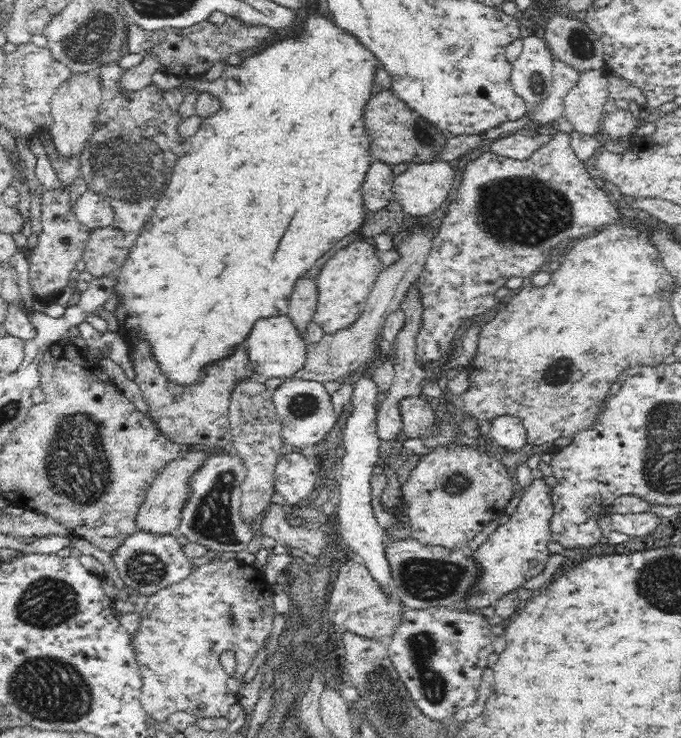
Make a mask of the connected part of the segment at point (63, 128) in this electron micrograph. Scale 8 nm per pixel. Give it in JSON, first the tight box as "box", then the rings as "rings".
{"box":[48,72,102,157],"rings":[[[73,72],[52,92],[50,112],[54,124],[48,132],[52,133],[52,140],[58,154],[79,157],[82,145],[93,133],[97,112],[102,103],[102,86],[101,74]]]}

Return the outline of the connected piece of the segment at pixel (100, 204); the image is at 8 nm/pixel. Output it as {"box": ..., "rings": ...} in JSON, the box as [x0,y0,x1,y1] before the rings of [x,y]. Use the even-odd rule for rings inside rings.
{"box":[74,188,114,229],"rings":[[[89,188],[82,192],[74,206],[76,219],[91,229],[106,226],[114,220],[114,212],[110,210],[109,203],[99,193]]]}

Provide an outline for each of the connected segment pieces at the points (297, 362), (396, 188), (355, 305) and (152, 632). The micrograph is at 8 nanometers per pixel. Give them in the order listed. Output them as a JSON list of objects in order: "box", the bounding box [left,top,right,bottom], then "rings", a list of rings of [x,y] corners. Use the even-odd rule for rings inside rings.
[{"box":[241,315,307,379],"rings":[[[278,315],[257,320],[246,340],[241,344],[254,365],[256,375],[260,378],[287,379],[304,368],[307,360],[307,342],[302,332],[294,325],[290,315]]]},{"box":[391,161,456,217],"rings":[[[442,161],[411,163],[407,170],[394,177],[391,188],[394,200],[405,215],[409,214],[414,217],[431,215],[448,200],[454,178],[456,178],[454,174],[456,174],[455,164]]]},{"box":[312,239,383,334],"rings":[[[363,239],[336,251],[316,277],[319,298],[312,320],[323,328],[326,334],[334,334],[352,326],[365,310],[366,298],[383,270],[377,250]]]},{"box":[133,559,274,718],"rings":[[[213,559],[206,565],[192,567],[189,575],[186,576],[186,578],[183,578],[180,582],[175,582],[174,584],[150,595],[144,610],[142,610],[140,614],[141,622],[138,631],[133,636],[133,643],[134,647],[136,647],[136,653],[138,653],[138,665],[140,665],[142,679],[144,679],[141,701],[144,703],[146,710],[150,711],[150,714],[153,714],[158,718],[166,718],[166,715],[169,715],[175,710],[197,711],[197,713],[202,714],[203,717],[227,716],[230,706],[240,698],[238,694],[240,687],[242,686],[240,685],[240,680],[242,680],[244,674],[251,665],[255,654],[262,646],[264,646],[264,642],[273,628],[272,621],[274,620],[274,609],[271,584],[265,579],[265,575],[252,565],[247,565],[237,559],[230,561]],[[228,648],[236,650],[236,660],[238,660],[236,672],[234,672],[232,676],[226,674],[224,669],[222,669],[221,664],[218,664],[218,654],[220,654],[222,650],[228,650]]]}]

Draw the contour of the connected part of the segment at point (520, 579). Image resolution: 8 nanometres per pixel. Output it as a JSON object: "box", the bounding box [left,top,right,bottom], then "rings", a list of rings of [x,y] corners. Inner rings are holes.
{"box":[467,473,554,610],"rings":[[[536,473],[534,480],[524,487],[520,502],[509,522],[500,525],[475,552],[484,567],[484,576],[478,589],[467,599],[470,610],[494,605],[502,593],[518,588],[520,584],[542,572],[550,556],[548,542],[553,540],[550,530],[554,514],[553,491],[554,488],[544,480],[541,473]]]}

